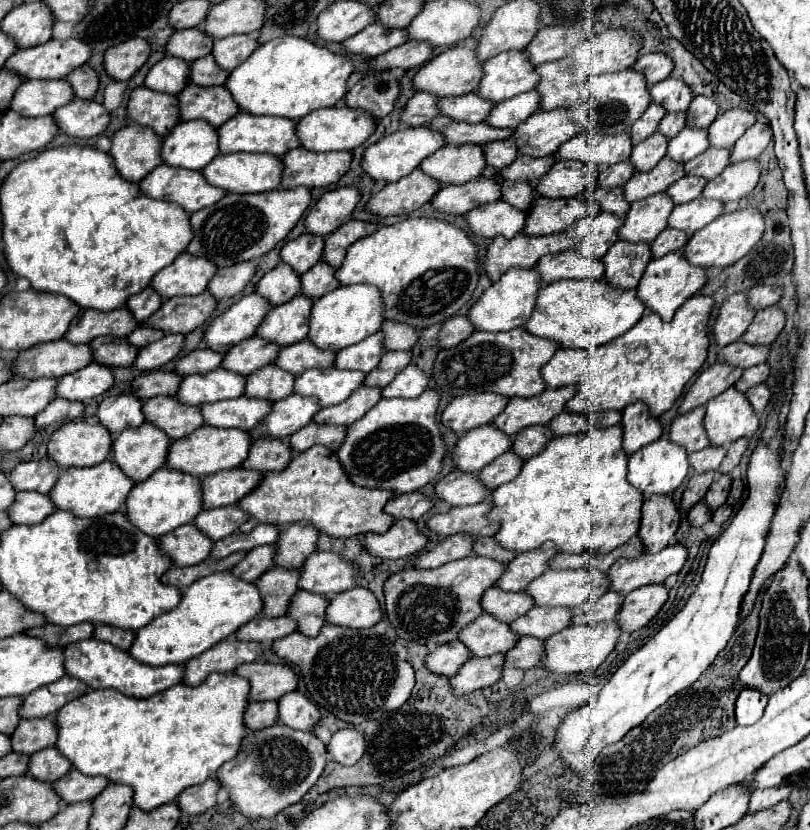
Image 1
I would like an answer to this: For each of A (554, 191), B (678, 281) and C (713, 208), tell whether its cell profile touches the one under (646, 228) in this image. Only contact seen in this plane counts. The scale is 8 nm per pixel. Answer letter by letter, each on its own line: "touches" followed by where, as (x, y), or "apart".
A: apart
B: apart
C: touches (669, 215)

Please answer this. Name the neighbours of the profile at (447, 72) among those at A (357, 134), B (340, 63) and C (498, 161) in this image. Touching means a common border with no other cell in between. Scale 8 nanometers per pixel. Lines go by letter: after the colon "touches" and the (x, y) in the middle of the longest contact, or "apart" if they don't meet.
A: apart
B: apart
C: apart

